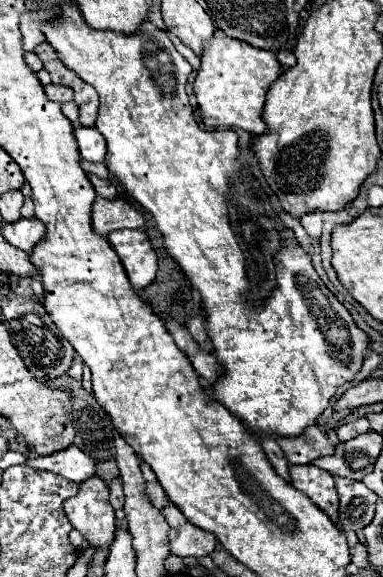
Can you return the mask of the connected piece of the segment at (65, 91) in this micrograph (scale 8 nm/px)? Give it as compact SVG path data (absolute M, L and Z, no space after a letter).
M50 84L50 86L46 86L44 92L46 92L48 100L52 100L52 102L64 104L64 102L70 102L70 100L72 100L72 88L68 88L68 86L56 86L56 84Z

